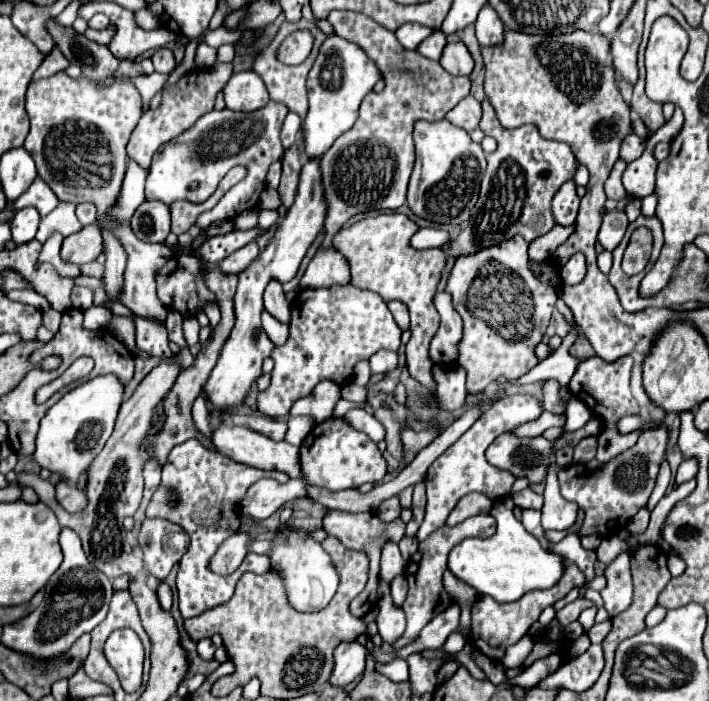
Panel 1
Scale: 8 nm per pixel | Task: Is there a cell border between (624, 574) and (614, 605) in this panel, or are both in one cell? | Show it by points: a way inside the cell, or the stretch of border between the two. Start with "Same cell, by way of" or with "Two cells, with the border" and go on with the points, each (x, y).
Same cell, by way of (613, 589)

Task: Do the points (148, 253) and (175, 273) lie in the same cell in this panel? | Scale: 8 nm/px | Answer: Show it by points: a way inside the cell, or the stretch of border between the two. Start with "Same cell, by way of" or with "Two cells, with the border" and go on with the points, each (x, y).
Two cells, with the border (168, 309), (157, 296), (156, 277), (158, 271), (165, 267), (166, 263), (174, 257)

